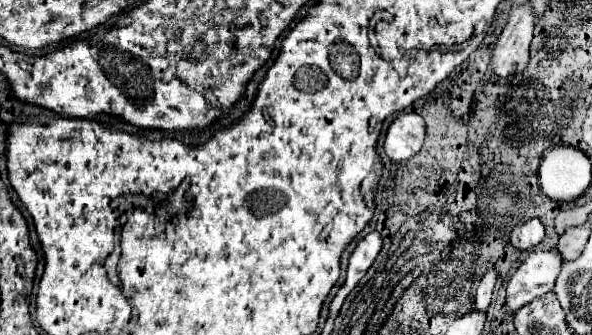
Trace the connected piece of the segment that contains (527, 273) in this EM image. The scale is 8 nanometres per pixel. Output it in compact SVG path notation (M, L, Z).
M555 250L531 252L507 284L507 312L513 314L525 304L543 298L549 290L553 290L561 264L563 260Z

